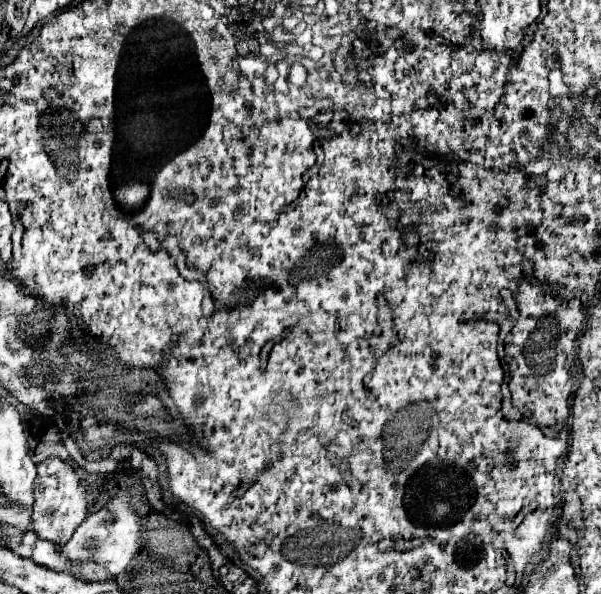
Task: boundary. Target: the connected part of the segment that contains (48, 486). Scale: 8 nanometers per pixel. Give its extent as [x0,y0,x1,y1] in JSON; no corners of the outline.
[34,456,88,546]

